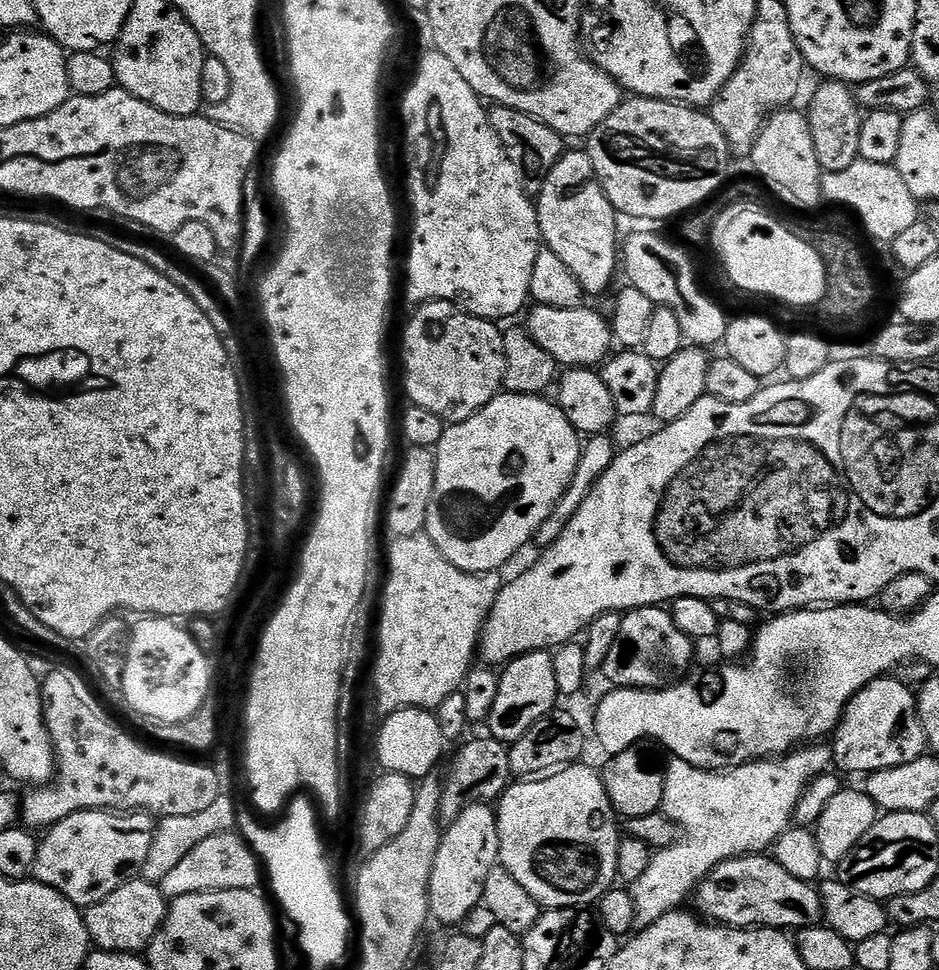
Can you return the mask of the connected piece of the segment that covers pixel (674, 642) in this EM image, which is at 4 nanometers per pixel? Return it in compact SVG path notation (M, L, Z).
M667 607L634 608L624 616L622 630L618 630L618 638L606 658L602 675L609 680L609 685L617 688L667 688L689 671L692 648L694 642L678 630Z

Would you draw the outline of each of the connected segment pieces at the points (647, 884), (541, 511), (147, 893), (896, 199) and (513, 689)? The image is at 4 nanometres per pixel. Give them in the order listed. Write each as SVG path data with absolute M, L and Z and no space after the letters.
M816 742L811 746L801 746L785 755L783 758L769 758L766 760L753 760L751 764L743 764L737 768L729 768L723 772L707 772L704 768L698 766L690 766L690 762L685 760L677 760L675 758L667 761L664 769L664 793L662 794L661 809L665 816L668 816L676 823L677 829L682 835L670 846L653 851L650 866L646 866L646 874L642 874L642 878L638 878L638 882L634 882L630 886L632 897L634 898L634 910L636 911L636 928L641 929L650 926L654 922L658 922L658 918L662 918L667 912L675 912L681 907L680 904L684 899L691 897L696 889L700 887L702 881L709 876L722 862L727 860L737 860L739 856L754 856L764 854L771 849L782 833L793 823L796 815L796 803L800 800L800 795L804 793L805 788L811 780L817 776L825 775L833 767L832 749L827 743Z
M504 392L495 396L487 406L478 414L466 418L457 424L448 424L444 429L442 438L436 444L434 455L436 457L436 477L434 478L434 494L430 498L430 510L428 511L427 536L432 539L434 546L442 550L442 554L458 570L467 572L500 572L503 564L508 564L527 544L531 545L536 538L538 526L550 518L554 506L562 498L562 494L570 486L574 478L574 470L578 470L578 458L582 447L581 433L576 431L573 424L566 418L566 414L561 410L559 403L552 404L543 395L523 396L513 392Z
M143 878L127 880L114 894L106 894L102 902L91 904L84 912L88 939L102 952L143 953L152 944L168 913L169 901L159 887Z
M861 159L856 160L846 170L825 175L824 200L827 203L841 204L842 207L856 212L857 218L864 223L865 230L874 239L885 242L891 242L898 234L905 233L917 222L922 212L921 205L914 195L910 194L902 175L893 165L866 162Z
M545 650L522 654L503 665L498 682L498 698L486 721L487 731L492 739L511 746L518 738L522 738L522 734L526 734L526 730L530 730L530 726L534 726L534 722L553 712L557 707L556 700L560 699L552 652Z

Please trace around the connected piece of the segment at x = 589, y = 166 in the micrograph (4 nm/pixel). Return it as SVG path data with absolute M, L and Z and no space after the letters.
M565 151L558 162L543 177L544 185L540 188L540 197L535 197L534 203L538 214L540 239L543 247L549 252L558 254L560 261L578 278L582 290L589 297L600 296L612 284L612 278L618 274L618 240L616 244L616 207L606 198L598 178L594 174L594 162L590 162L587 151Z

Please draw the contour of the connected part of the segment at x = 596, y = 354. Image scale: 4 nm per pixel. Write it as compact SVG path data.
M536 304L533 312L527 313L528 332L534 338L534 342L538 342L538 346L542 346L542 350L546 350L546 354L550 354L556 360L557 365L595 369L609 359L614 348L609 321L605 317L603 320L594 309L588 307L558 310L554 306Z

